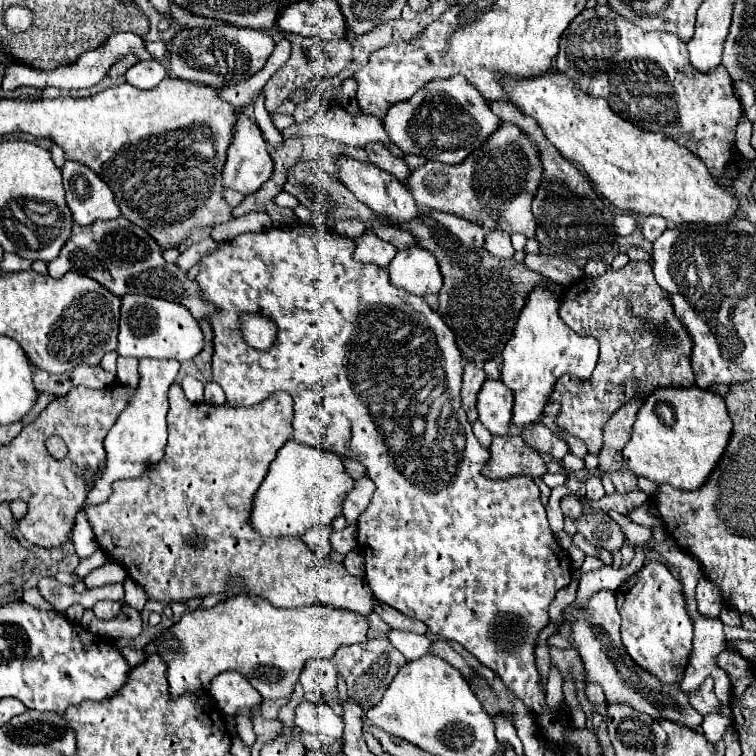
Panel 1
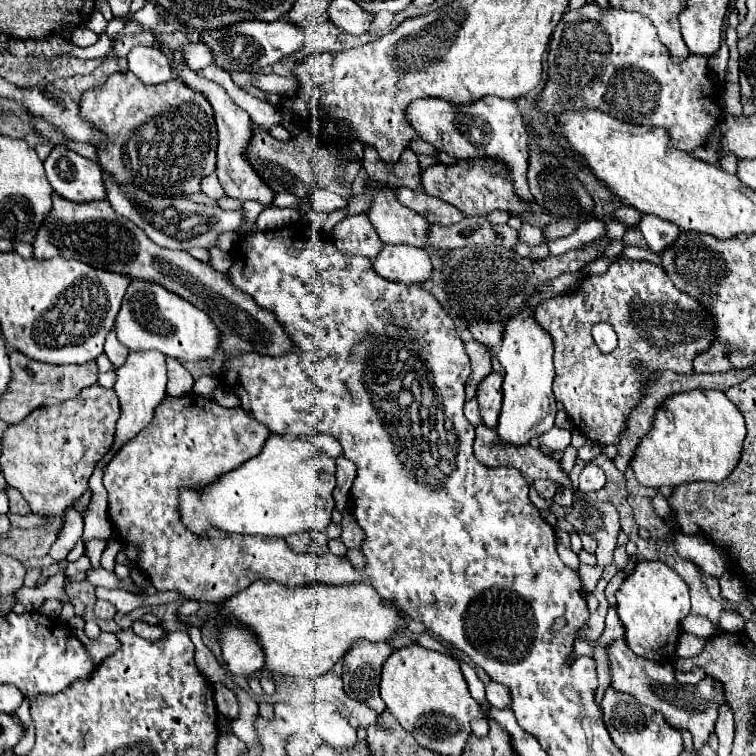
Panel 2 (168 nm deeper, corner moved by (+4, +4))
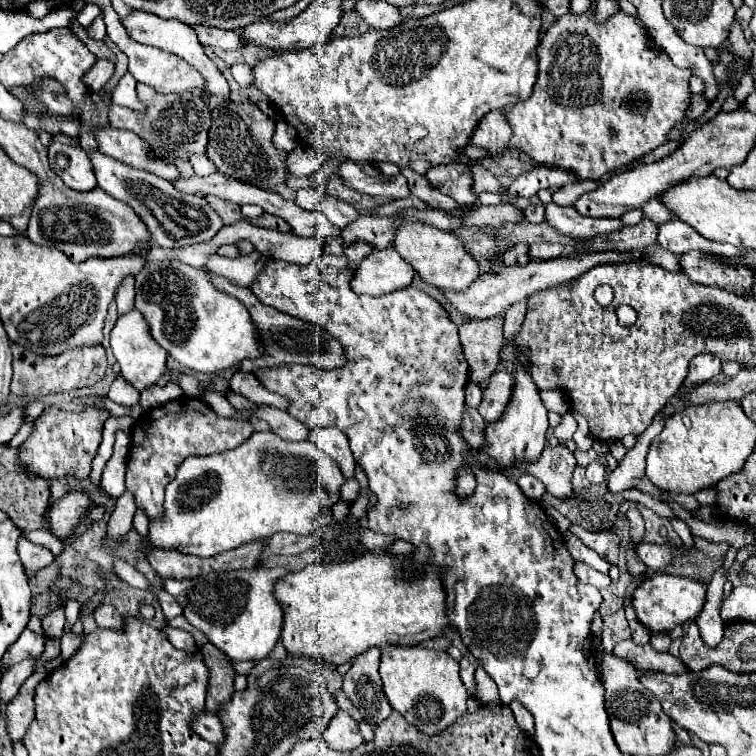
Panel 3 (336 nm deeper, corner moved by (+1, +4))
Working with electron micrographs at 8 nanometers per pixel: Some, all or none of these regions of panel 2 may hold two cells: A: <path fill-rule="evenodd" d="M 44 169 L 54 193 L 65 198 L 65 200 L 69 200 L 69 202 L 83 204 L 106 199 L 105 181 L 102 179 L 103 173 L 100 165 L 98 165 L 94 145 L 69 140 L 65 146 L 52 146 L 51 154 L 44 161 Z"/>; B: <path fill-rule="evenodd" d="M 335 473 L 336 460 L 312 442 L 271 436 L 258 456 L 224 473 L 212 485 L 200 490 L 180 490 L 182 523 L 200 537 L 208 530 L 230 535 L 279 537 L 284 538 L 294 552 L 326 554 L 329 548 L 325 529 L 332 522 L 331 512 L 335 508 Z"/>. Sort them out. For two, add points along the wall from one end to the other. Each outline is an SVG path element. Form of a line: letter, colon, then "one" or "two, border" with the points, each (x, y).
A: two, border (65, 146), (81, 155), (97, 163)
B: two, border (324, 531), (300, 531), (291, 533), (284, 538)

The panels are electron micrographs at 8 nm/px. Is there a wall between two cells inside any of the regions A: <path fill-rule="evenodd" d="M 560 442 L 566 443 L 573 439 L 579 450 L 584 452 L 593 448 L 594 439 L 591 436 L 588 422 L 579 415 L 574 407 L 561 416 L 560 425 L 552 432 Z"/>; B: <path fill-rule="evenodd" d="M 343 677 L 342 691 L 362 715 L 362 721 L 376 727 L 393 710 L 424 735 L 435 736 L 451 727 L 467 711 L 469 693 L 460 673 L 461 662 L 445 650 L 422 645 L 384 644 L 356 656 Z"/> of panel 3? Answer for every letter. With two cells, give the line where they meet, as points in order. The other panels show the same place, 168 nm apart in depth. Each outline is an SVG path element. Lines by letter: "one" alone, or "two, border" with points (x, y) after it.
A: two, border (569, 410), (577, 424), (572, 435), (573, 438)
B: two, border (379, 647), (378, 675), (382, 682), (384, 695), (393, 709)

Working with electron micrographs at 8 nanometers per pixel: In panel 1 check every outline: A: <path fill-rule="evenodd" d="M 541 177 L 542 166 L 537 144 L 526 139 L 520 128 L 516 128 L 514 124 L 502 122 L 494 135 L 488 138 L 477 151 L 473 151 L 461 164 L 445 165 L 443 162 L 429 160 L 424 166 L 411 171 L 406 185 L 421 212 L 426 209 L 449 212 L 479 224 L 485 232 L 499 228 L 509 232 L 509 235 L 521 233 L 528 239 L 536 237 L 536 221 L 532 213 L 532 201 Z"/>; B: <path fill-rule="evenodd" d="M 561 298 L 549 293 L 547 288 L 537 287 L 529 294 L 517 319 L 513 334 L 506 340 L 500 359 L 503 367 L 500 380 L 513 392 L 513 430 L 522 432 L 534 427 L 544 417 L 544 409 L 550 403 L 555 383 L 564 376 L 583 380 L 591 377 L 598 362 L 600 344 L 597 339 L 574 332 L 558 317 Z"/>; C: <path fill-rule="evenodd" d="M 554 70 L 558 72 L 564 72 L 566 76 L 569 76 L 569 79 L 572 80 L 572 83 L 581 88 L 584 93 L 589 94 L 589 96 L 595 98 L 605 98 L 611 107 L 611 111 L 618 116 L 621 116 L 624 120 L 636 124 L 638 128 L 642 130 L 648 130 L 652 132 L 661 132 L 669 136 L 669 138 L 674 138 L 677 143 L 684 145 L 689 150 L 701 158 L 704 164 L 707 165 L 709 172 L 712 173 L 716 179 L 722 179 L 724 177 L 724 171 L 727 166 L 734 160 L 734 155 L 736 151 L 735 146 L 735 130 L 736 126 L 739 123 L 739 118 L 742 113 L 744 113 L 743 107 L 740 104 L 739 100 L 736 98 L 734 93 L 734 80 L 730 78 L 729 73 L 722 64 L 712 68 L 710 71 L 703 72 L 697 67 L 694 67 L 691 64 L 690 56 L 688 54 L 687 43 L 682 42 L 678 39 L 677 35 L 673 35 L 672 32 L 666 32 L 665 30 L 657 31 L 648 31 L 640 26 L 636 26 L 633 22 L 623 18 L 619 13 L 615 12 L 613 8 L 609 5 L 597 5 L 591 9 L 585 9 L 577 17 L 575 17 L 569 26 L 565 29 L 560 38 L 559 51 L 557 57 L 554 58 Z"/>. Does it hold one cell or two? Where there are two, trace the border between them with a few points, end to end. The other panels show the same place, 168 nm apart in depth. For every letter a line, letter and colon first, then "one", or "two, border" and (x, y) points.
A: one
B: one
C: one

